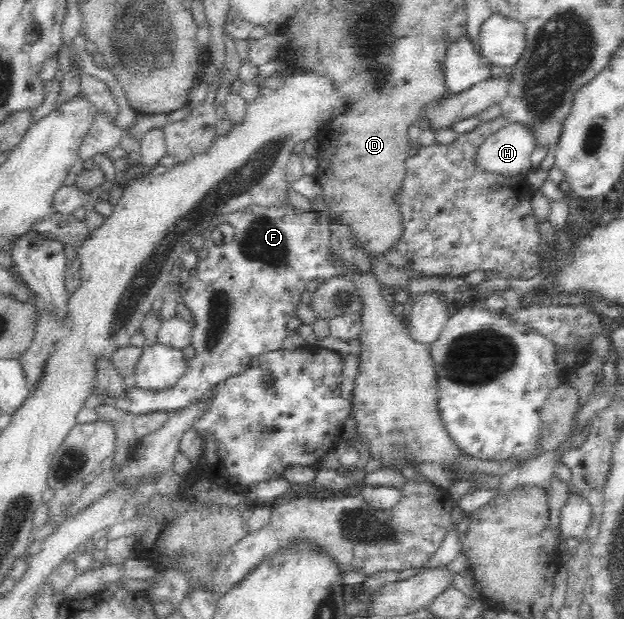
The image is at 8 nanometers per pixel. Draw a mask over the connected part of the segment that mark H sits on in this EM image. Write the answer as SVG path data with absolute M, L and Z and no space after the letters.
M508 123L482 141L474 153L473 166L496 175L531 178L530 155L536 148L533 138L523 125Z

